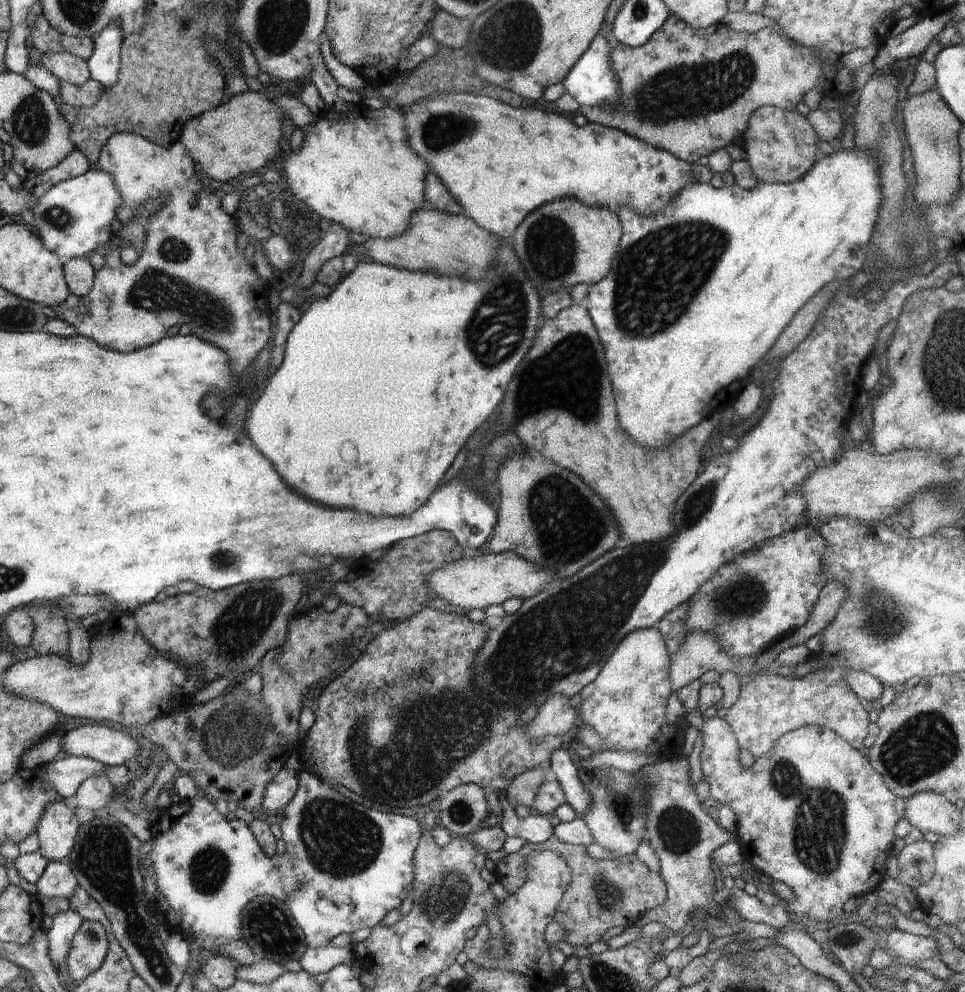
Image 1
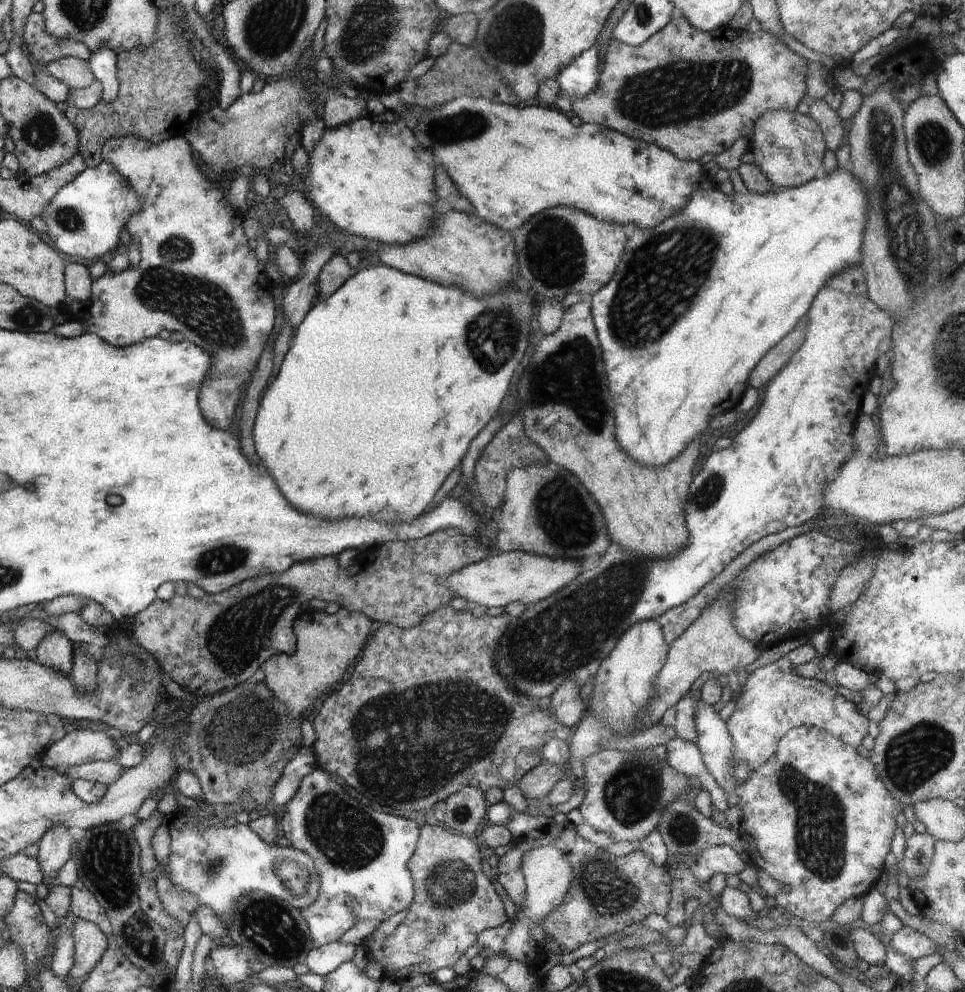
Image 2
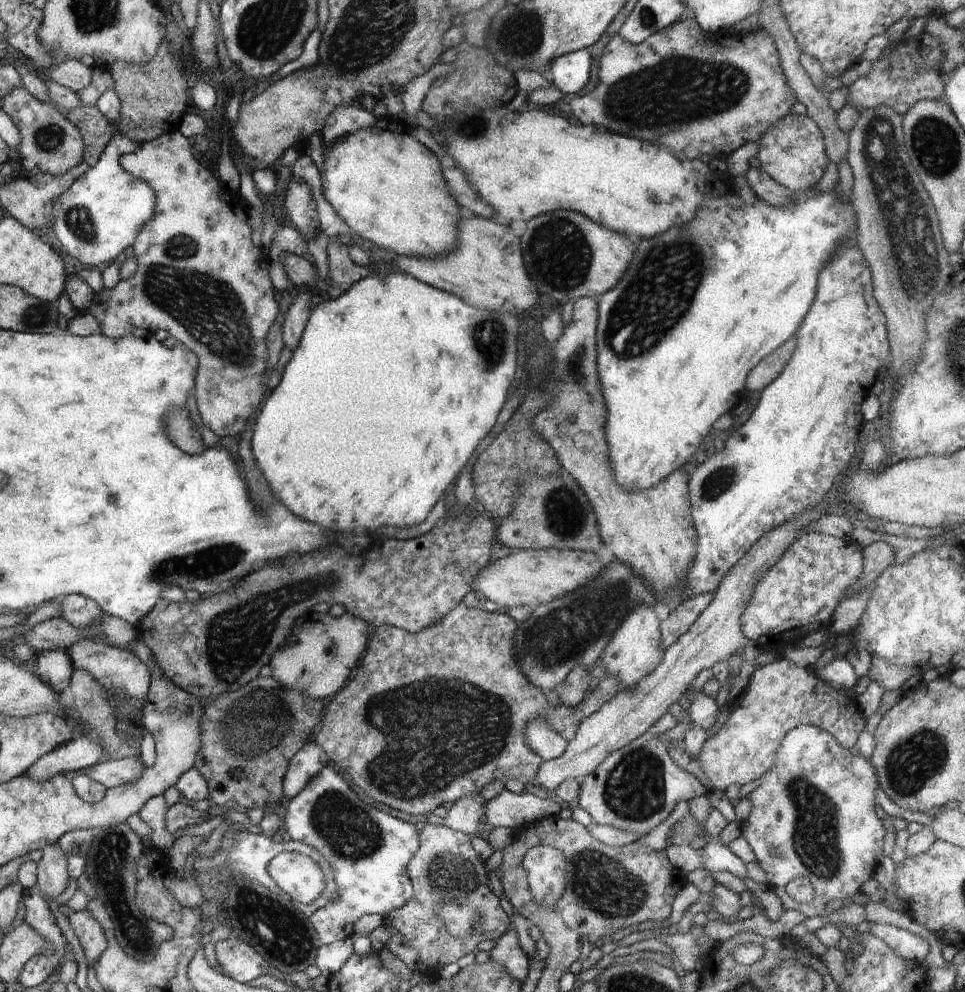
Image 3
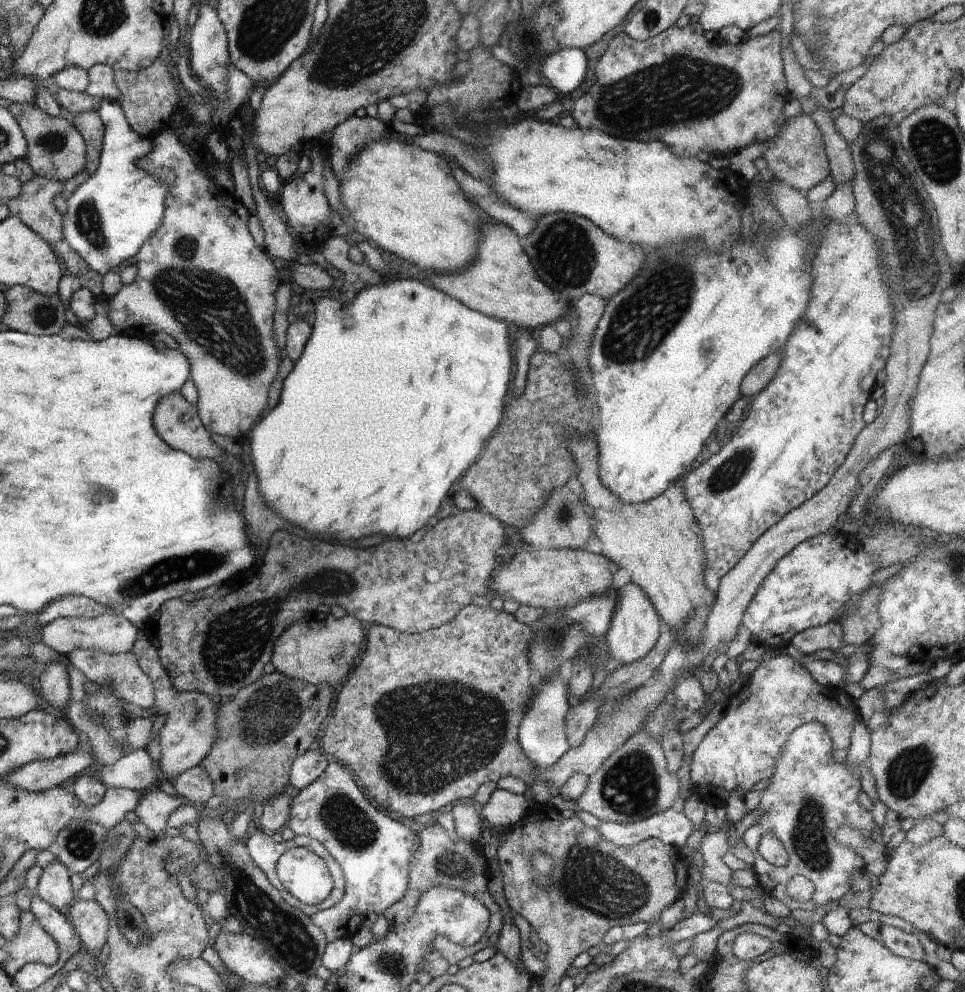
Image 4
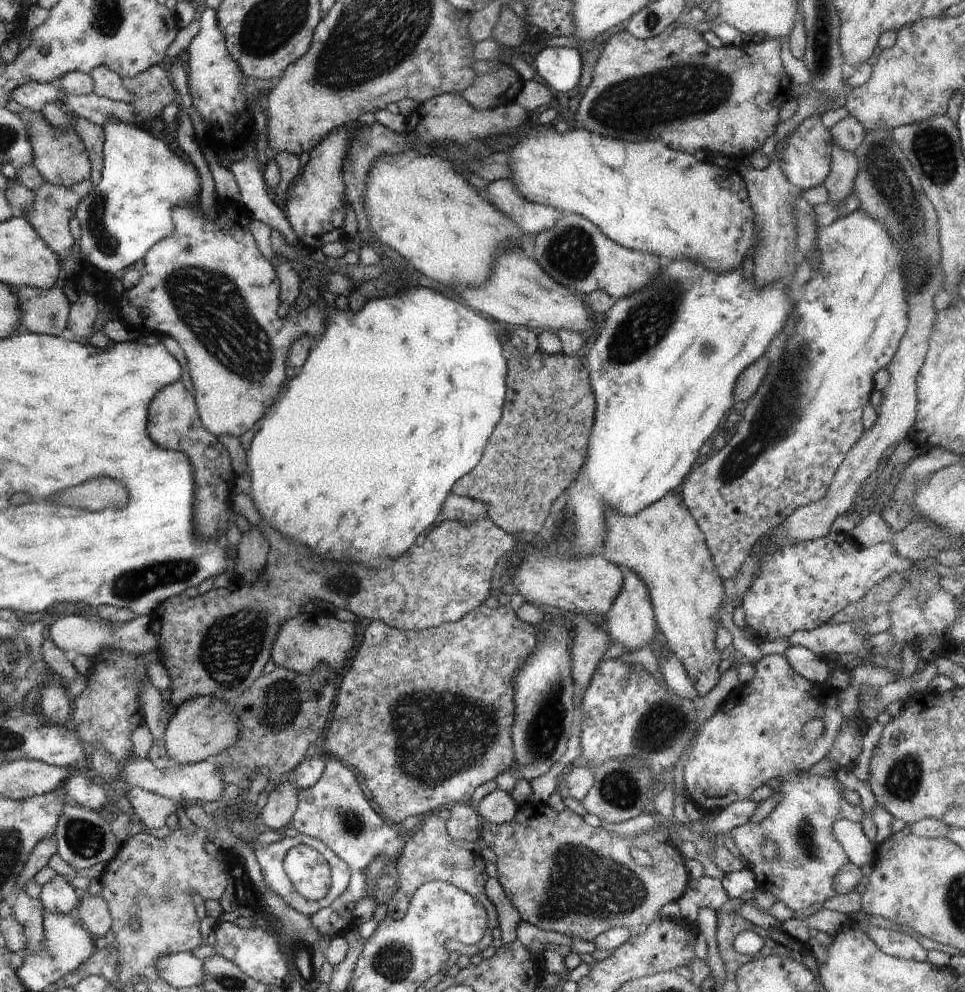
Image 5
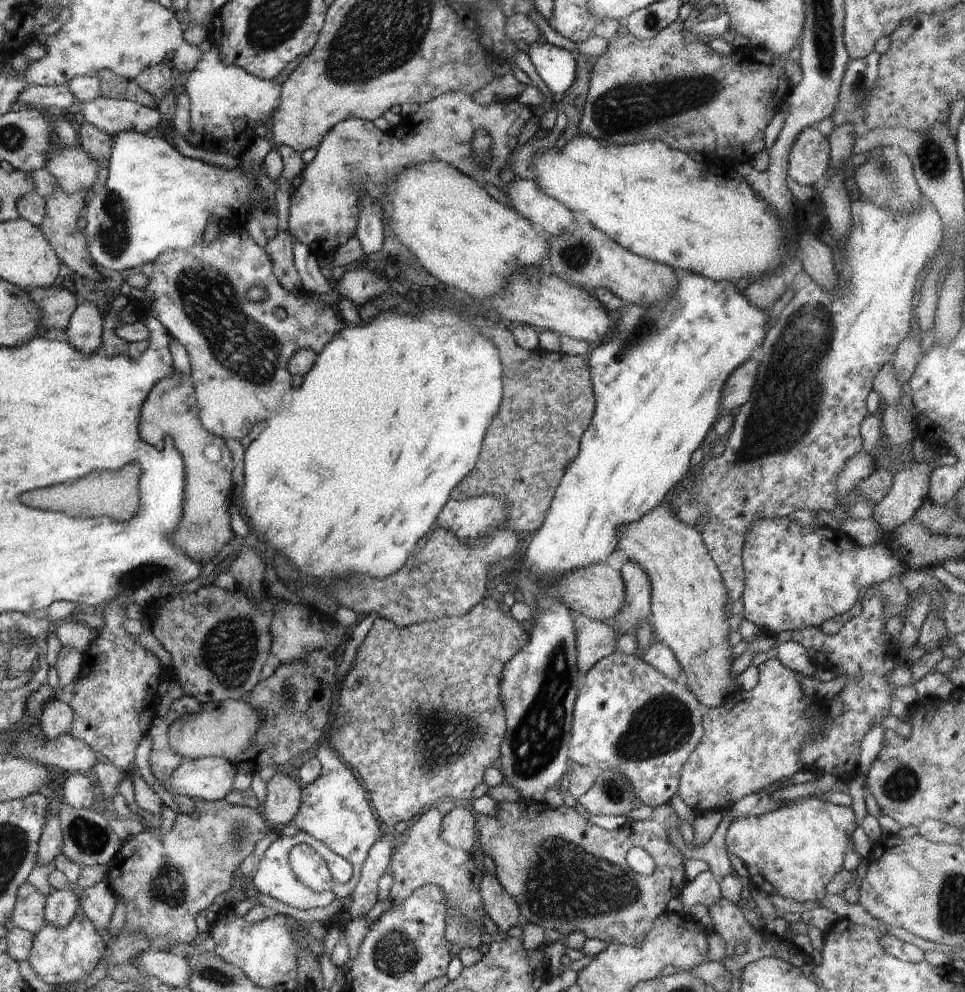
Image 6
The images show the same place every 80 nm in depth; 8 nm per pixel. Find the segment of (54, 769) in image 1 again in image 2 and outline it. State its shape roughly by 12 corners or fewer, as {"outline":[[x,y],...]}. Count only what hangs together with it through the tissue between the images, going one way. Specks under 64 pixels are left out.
{"outline":[[92,761],[66,767],[69,785],[76,779],[108,786],[126,769],[120,762]]}

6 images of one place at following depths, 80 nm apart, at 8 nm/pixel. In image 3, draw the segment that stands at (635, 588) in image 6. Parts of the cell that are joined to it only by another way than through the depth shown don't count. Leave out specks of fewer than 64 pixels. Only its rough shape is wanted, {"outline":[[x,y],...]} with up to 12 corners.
{"outline":[[635,604],[602,662],[636,689],[665,652],[654,606]]}

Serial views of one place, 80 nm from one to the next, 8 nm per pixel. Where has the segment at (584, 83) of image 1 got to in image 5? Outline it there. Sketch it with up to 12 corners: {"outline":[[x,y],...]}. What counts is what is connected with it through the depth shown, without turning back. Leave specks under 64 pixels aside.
{"outline":[[546,47],[534,60],[539,80],[556,92],[580,82],[578,49]]}

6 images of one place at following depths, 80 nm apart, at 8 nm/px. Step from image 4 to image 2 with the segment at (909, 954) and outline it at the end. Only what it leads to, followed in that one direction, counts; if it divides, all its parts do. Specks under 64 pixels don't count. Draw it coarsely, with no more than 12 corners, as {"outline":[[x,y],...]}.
{"outline":[[908,926],[888,934],[893,950],[912,961],[938,950],[927,935]]}

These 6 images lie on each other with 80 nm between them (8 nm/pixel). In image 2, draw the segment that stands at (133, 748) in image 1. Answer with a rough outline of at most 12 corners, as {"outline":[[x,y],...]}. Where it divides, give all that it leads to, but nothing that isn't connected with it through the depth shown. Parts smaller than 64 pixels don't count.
{"outline":[[103,731],[68,733],[35,767],[64,768],[114,761],[117,740]]}

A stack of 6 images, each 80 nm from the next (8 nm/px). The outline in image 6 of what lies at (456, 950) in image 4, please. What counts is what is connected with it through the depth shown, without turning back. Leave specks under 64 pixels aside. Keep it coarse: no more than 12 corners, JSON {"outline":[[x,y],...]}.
{"outline":[[435,806],[407,826],[388,871],[393,906],[424,885],[447,901],[445,937],[479,948],[482,870],[440,836]]}

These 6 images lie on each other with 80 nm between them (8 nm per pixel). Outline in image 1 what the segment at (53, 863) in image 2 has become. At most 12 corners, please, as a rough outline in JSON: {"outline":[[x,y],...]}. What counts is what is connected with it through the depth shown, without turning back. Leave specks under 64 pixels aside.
{"outline":[[59,798],[50,803],[36,833],[40,853],[62,863],[74,846],[76,811]]}

